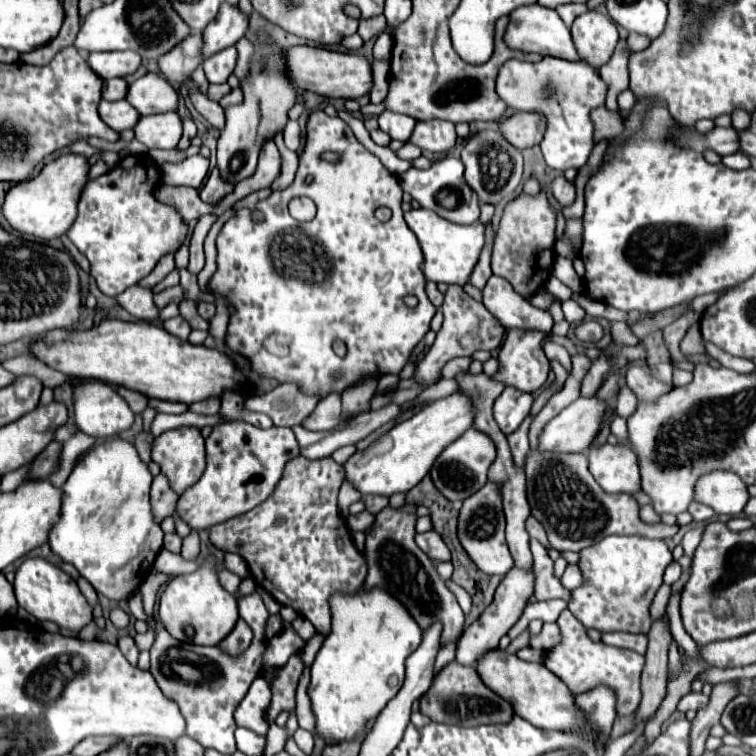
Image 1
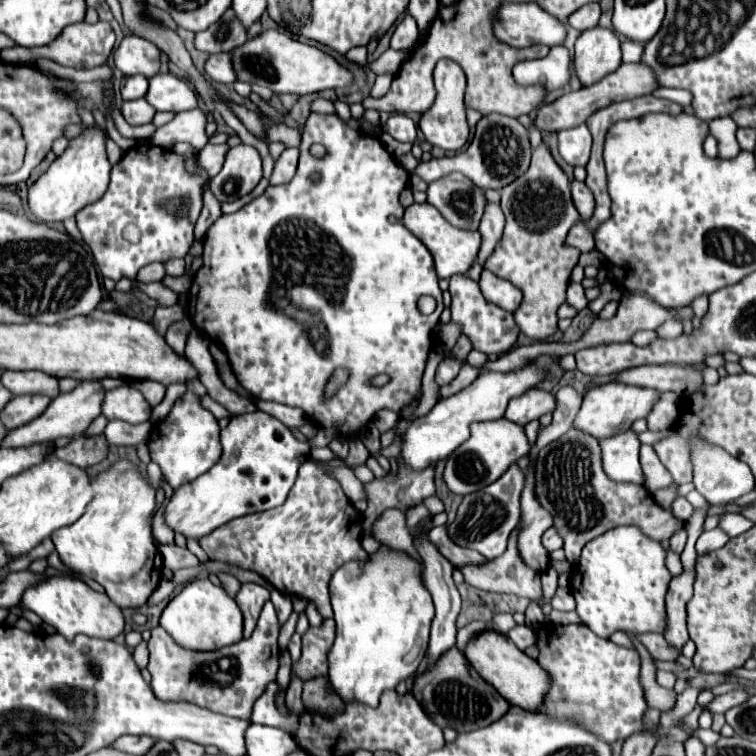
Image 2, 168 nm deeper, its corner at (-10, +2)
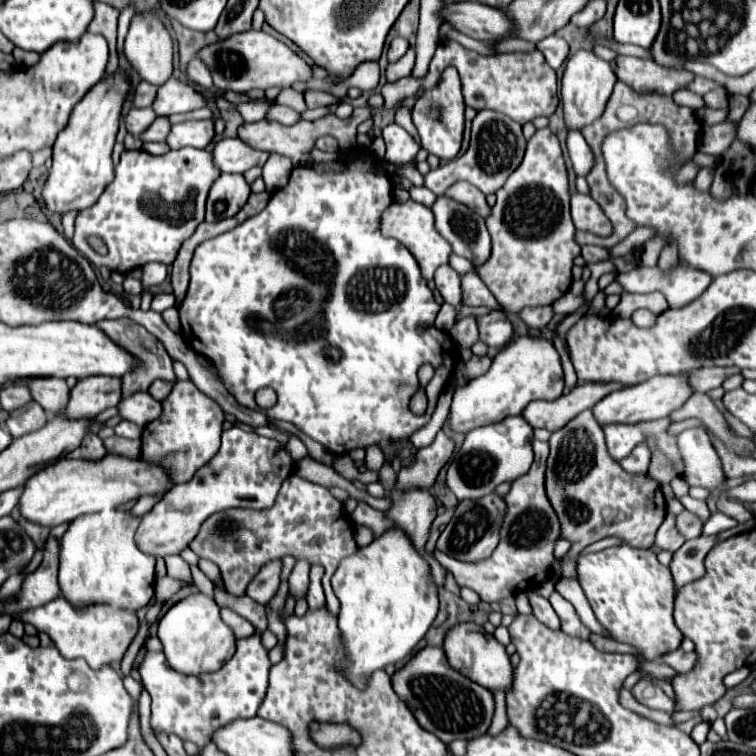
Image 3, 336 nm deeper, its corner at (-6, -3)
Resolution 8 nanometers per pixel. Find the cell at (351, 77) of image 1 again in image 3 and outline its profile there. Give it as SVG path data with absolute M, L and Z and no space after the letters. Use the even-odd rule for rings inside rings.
M248 30L244 34L234 34L232 38L220 40L210 44L198 52L198 58L206 62L212 70L214 86L218 90L234 90L234 92L248 92L252 88L268 90L268 88L292 88L296 82L312 80L312 66L308 66L296 52L292 52L282 40L266 34Z

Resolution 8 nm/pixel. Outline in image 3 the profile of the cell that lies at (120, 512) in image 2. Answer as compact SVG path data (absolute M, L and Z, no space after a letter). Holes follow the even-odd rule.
M116 508L114 514L98 516L98 514L84 514L70 522L64 536L60 536L60 568L58 568L58 580L62 596L68 598L74 606L88 606L88 604L110 604L112 608L120 610L140 610L148 606L148 602L154 596L154 558L144 554L134 540L136 528L140 524L140 516L132 516L130 510Z

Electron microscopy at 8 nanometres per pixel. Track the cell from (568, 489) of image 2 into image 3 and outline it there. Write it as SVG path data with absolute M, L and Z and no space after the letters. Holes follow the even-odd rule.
M584 410L550 436L550 456L546 460L546 496L558 514L562 538L572 542L566 558L576 558L586 546L606 536L616 536L634 548L650 548L654 544L656 530L664 520L666 504L658 482L654 482L650 476L634 476L624 472L618 462L608 458L606 452L604 432L600 426L596 426L590 410Z

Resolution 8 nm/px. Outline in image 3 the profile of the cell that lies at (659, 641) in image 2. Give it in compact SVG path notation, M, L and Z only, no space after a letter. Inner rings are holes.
M678 648L678 650L672 650L672 652L664 654L660 660L662 660L664 664L672 666L672 668L680 674L680 672L692 670L692 666L694 666L694 662L696 662L696 654L694 654L694 652L686 654L686 652L682 652L682 650Z

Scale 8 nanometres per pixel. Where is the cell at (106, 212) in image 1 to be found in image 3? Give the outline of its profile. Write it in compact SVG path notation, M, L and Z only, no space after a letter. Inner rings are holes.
M180 148L180 150L170 150L164 156L152 156L146 150L124 150L122 158L116 166L116 178L106 186L98 202L82 212L78 212L76 218L76 232L72 238L72 244L76 250L80 250L96 268L106 266L112 272L128 274L134 268L140 268L150 262L162 262L162 264L172 264L176 260L176 254L186 238L190 238L196 230L196 226L204 220L204 204L208 190L212 182L220 176L220 170L212 166L212 154L208 150L198 150L198 148ZM88 236L100 236L106 246L108 254L100 256L96 254L88 244Z

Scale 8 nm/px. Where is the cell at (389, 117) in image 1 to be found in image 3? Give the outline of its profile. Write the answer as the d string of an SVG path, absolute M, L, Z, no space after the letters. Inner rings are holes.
M388 124L382 130L382 136L386 142L386 162L392 162L392 164L410 162L420 150L420 146L412 140L412 136L398 124Z

